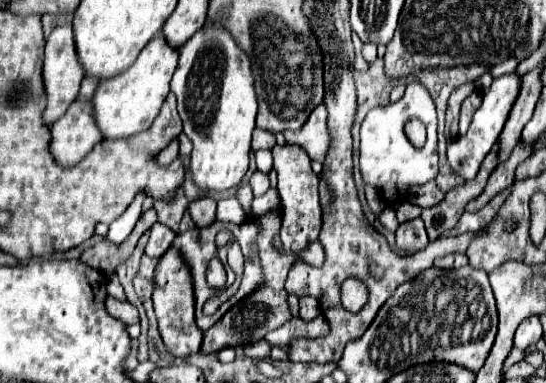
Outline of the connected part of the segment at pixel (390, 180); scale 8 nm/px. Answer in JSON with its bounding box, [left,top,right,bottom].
[361,81,437,205]

